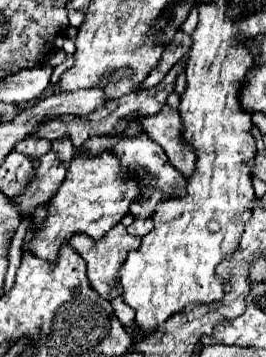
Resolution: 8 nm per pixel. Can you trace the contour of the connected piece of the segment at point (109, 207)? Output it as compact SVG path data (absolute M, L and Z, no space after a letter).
M104 151L96 157L74 157L62 185L58 187L56 195L48 201L46 221L42 221L42 225L38 225L38 229L34 231L28 249L38 259L44 259L50 265L54 265L62 243L70 241L70 237L76 233L84 233L98 241L104 233L108 233L114 225L120 223L120 219L128 213L128 207L138 197L138 193L140 189L136 181L120 173L120 161L114 157L114 153Z

